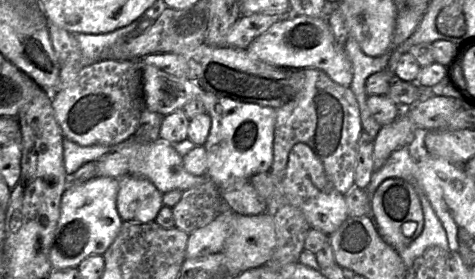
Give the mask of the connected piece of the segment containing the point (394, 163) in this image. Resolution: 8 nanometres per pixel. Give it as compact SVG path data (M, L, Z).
M408 145L398 148L381 168L374 170L370 182L364 190L371 195L381 182L394 177L415 182L416 162L410 154Z

